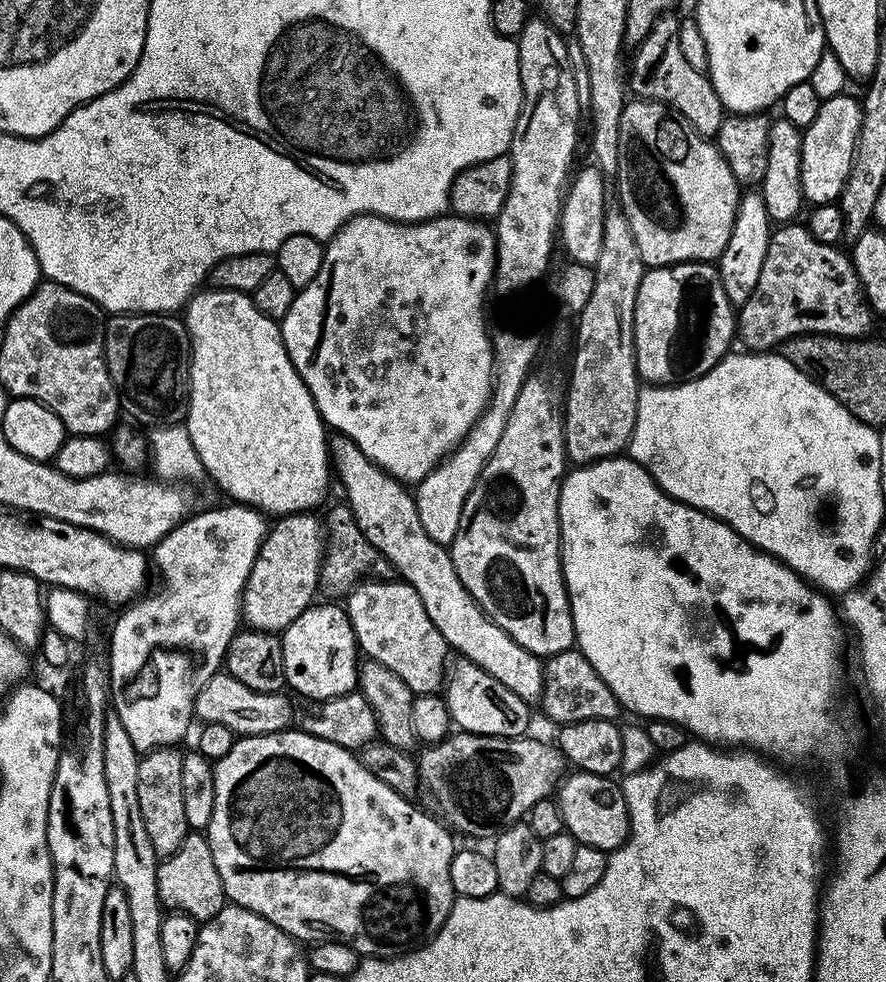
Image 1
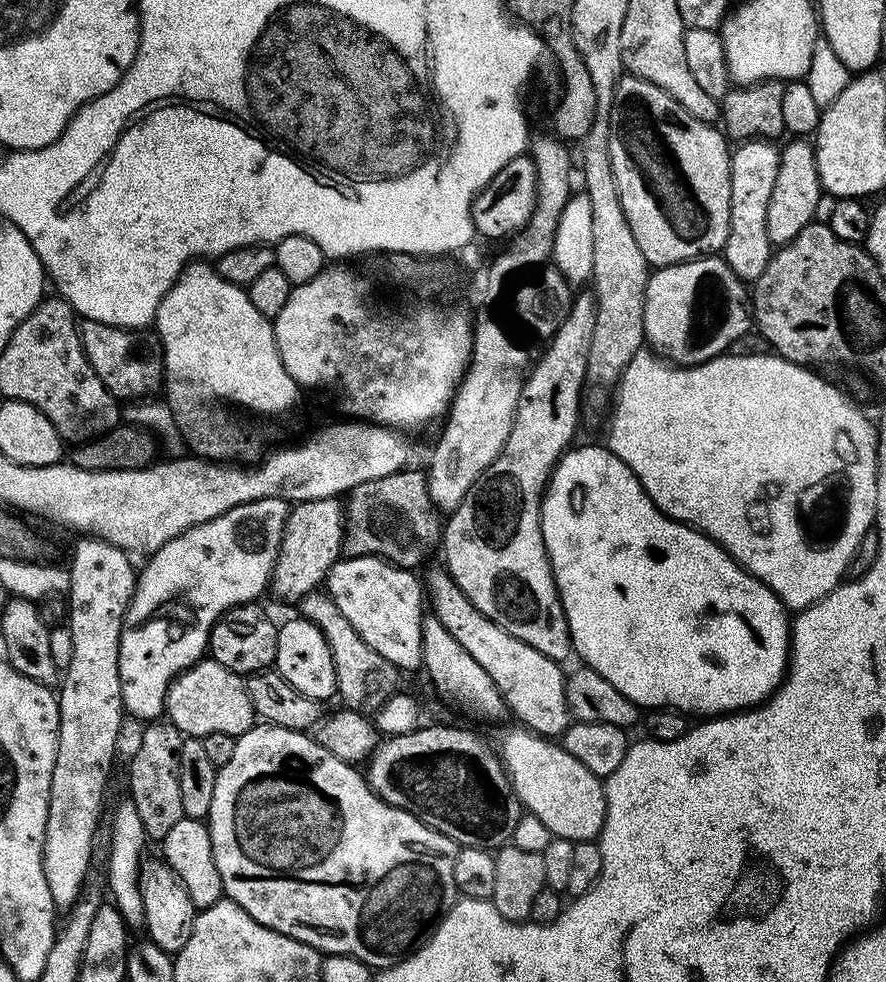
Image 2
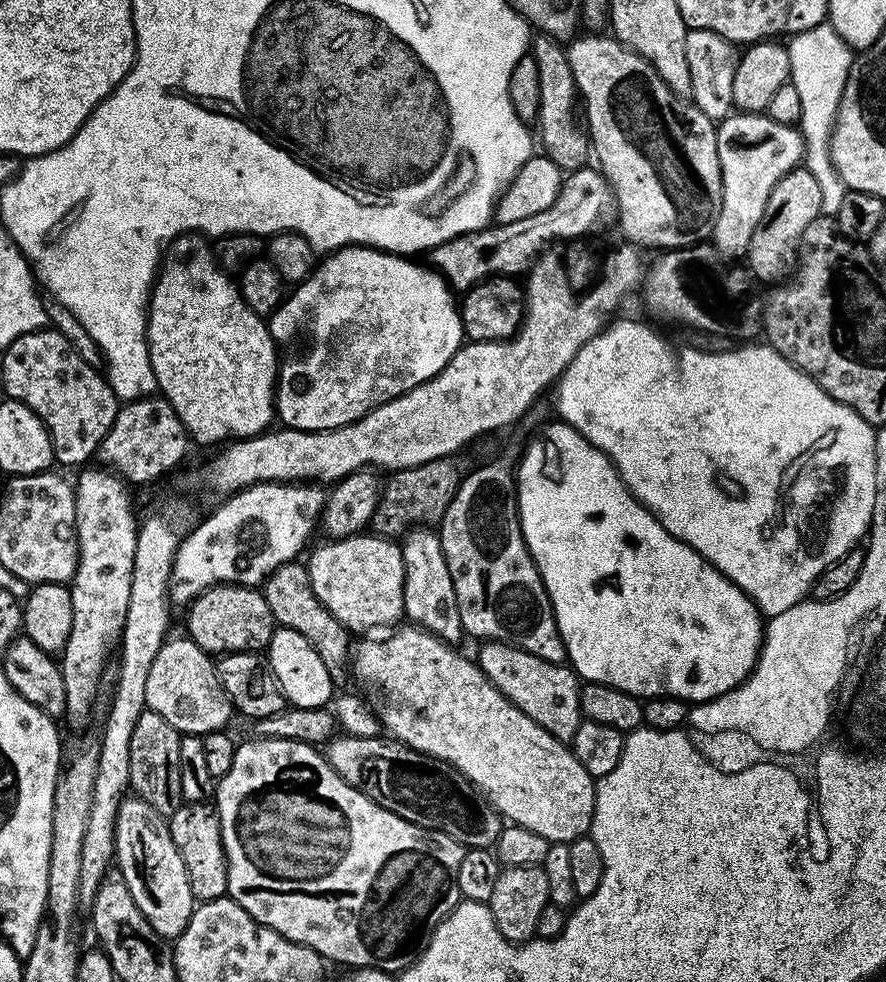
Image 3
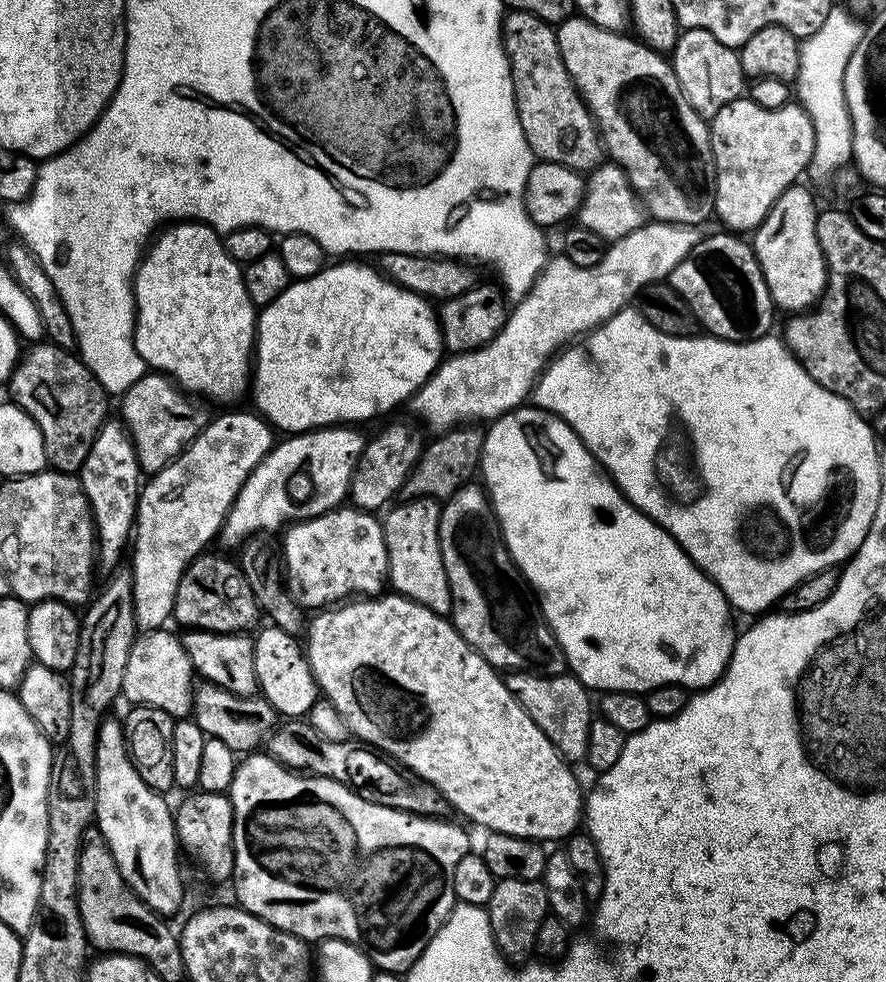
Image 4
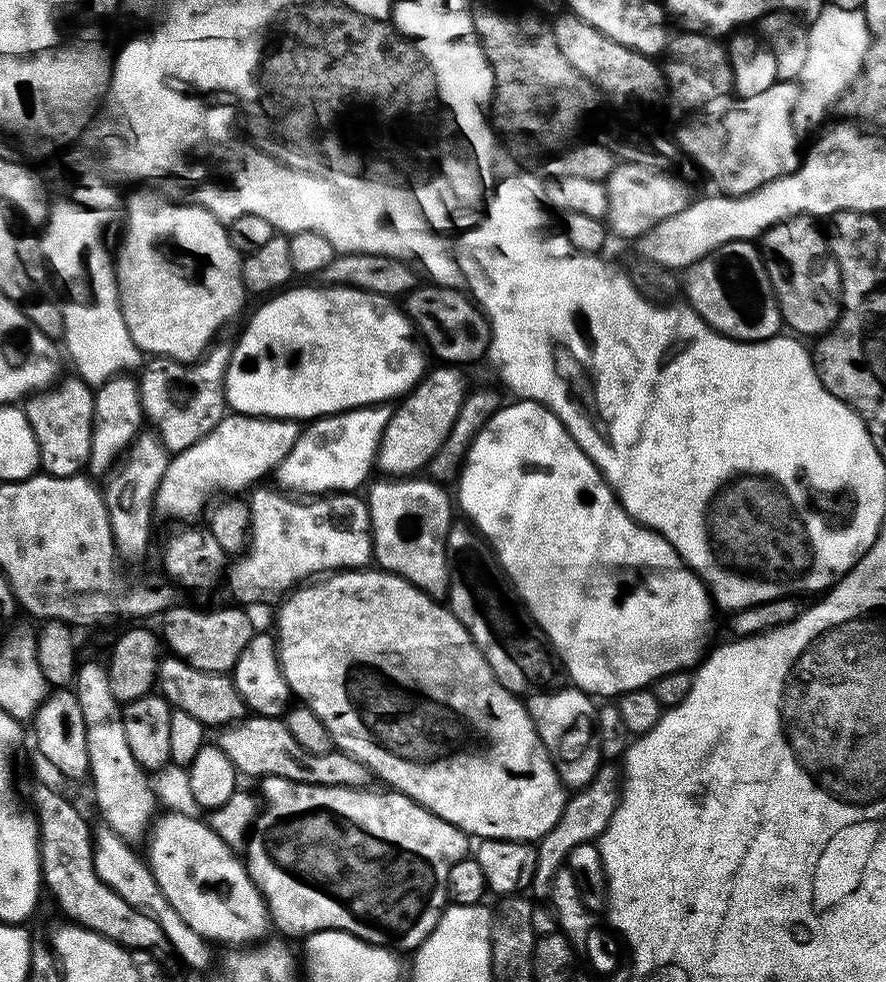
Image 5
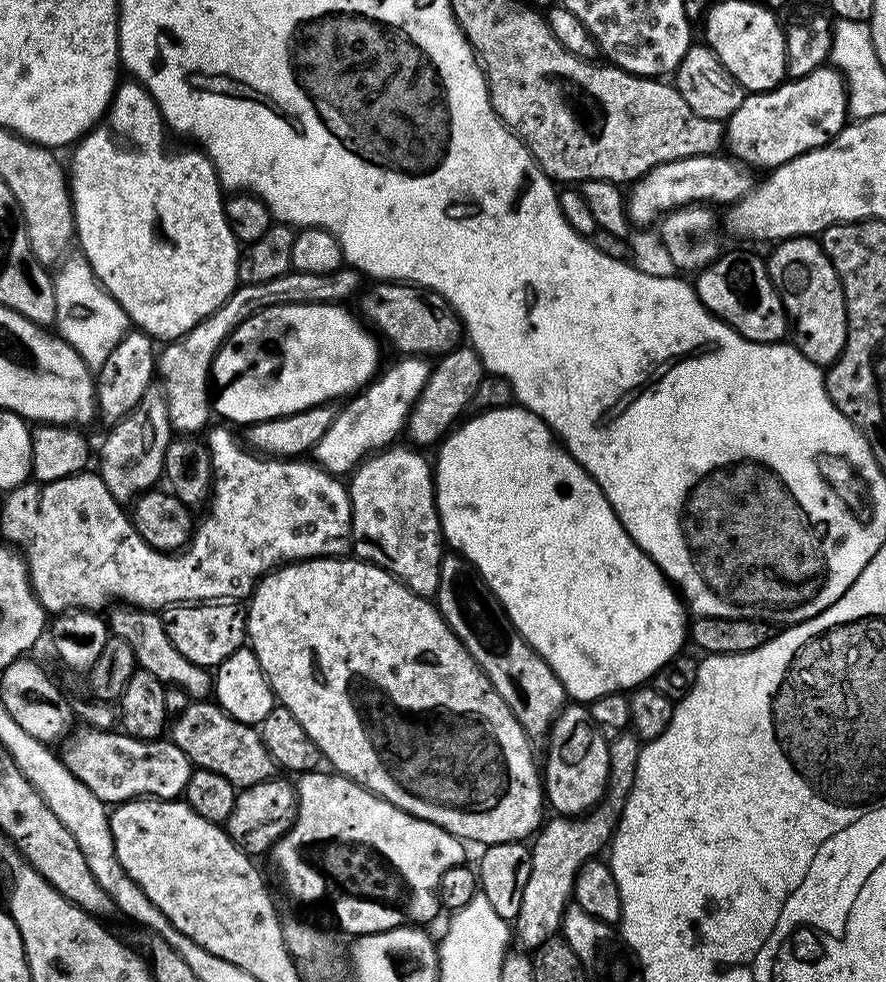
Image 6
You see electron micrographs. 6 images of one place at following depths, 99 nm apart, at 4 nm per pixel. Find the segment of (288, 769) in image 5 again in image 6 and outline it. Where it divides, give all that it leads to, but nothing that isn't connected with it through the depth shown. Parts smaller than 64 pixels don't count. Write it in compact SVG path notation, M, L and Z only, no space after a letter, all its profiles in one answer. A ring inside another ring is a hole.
M207 699L190 702L184 710L174 716L170 724L172 743L188 755L196 768L214 770L214 774L222 774L222 778L226 778L226 782L230 782L238 790L273 779L275 772L272 771L277 771L278 766L266 750L259 731L253 725L244 724L227 715L219 703L212 702L209 708L208 703ZM207 716L212 720L221 719L216 728L216 736L200 736L208 728Z

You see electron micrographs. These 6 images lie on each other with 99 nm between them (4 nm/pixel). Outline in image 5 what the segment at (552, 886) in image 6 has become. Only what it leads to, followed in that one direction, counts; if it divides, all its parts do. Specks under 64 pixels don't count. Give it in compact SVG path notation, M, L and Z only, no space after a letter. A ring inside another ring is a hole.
M608 762L597 769L595 777L586 787L575 791L569 797L563 813L560 815L559 822L538 842L536 848L537 868L535 868L531 883L533 890L535 889L538 893L545 895L550 889L555 874L563 867L571 851L578 845L591 843L599 839L601 833L609 824L610 818L616 812L616 807L619 804L621 782L622 774L619 767Z

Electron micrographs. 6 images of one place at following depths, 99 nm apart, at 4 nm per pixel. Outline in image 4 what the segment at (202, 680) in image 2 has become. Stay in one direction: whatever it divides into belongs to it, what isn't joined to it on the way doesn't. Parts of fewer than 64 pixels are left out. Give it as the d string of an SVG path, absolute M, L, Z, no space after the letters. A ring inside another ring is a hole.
M168 628L151 629L141 633L133 644L138 647L138 694L134 704L166 710L173 719L185 719L192 711L192 697L196 678L191 653L186 652L179 638Z

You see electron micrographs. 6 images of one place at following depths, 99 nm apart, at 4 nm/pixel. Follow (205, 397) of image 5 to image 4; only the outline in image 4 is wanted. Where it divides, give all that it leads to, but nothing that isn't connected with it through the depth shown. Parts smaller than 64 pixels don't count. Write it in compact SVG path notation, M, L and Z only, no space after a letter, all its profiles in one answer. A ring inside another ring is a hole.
M145 371L134 386L122 393L119 415L128 428L132 445L140 463L141 473L155 474L175 460L188 443L208 425L210 412L192 404L193 397L169 377L155 371Z

